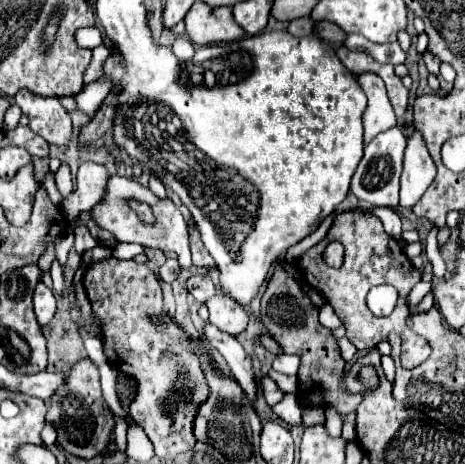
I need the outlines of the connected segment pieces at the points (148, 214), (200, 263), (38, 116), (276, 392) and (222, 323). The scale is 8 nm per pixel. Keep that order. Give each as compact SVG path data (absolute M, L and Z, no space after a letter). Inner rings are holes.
M130 200L128 206L138 214L138 218L140 218L144 224L152 224L152 222L154 222L154 214L152 214L152 210L150 210L148 204L144 204L144 202L136 202L136 200Z
M192 226L188 230L190 230L190 248L192 248L192 262L194 262L194 266L212 270L216 264L214 264L212 256L208 254L208 250L204 248L204 244L200 240L200 232L196 228L192 228Z
M30 90L16 94L18 106L30 118L30 128L49 144L66 146L72 138L72 120L56 97L41 97Z
M264 376L264 378L262 378L262 388L264 388L266 402L268 402L270 406L278 404L278 402L284 398L284 392L276 386L276 382L274 382L270 376Z
M224 294L212 296L206 308L210 312L208 322L230 336L238 336L248 326L248 312L238 302L232 302L232 298L224 298Z

